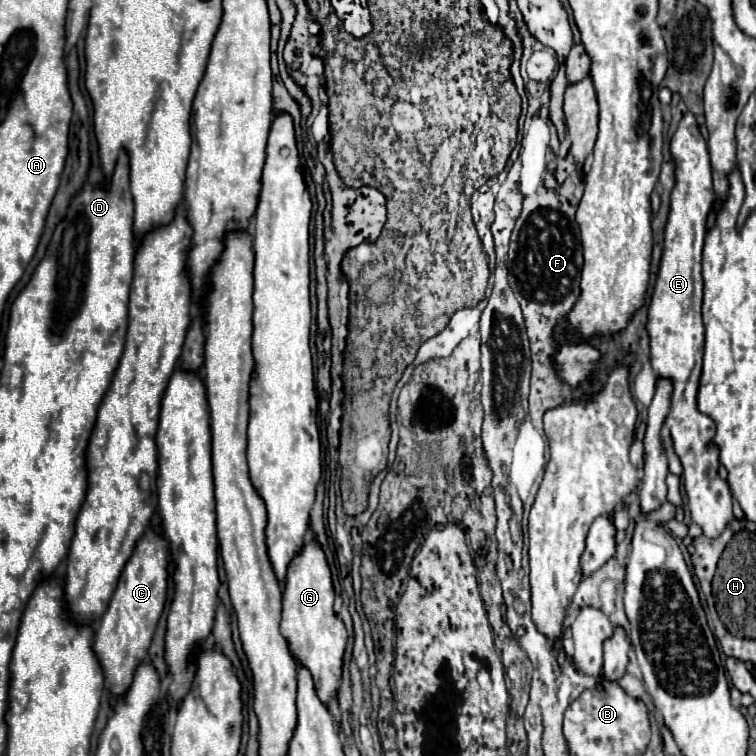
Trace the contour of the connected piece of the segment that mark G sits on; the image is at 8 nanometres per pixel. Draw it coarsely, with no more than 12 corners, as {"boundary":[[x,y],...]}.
{"boundary":[[305,539],[283,585],[281,633],[329,703],[345,625],[325,551]]}

